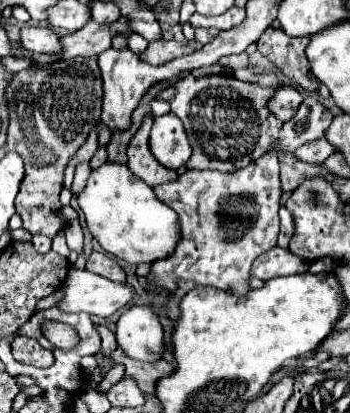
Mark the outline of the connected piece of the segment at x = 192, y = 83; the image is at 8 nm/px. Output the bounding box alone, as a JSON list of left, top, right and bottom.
[157,75,283,173]

